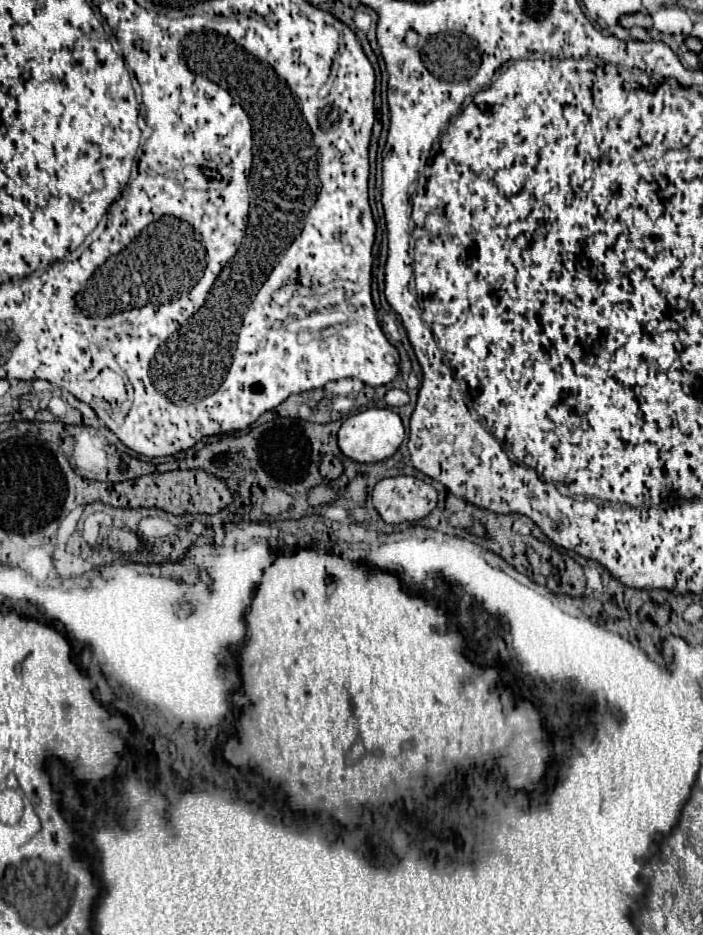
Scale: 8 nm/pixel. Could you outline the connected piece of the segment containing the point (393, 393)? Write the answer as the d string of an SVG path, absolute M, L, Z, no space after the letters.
M389 389L383 399L385 399L385 403L389 407L401 407L401 405L409 403L409 395L405 391L401 391L401 389Z

